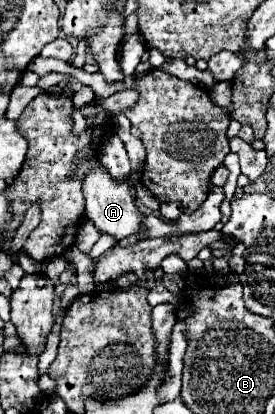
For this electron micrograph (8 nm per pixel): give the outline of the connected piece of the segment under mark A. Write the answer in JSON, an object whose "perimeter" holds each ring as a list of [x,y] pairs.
{"perimeter":[[[94,167],[84,175],[82,191],[86,197],[86,217],[100,229],[100,233],[110,233],[120,241],[132,233],[142,231],[142,213],[134,205],[128,181],[116,181],[108,169]]]}

